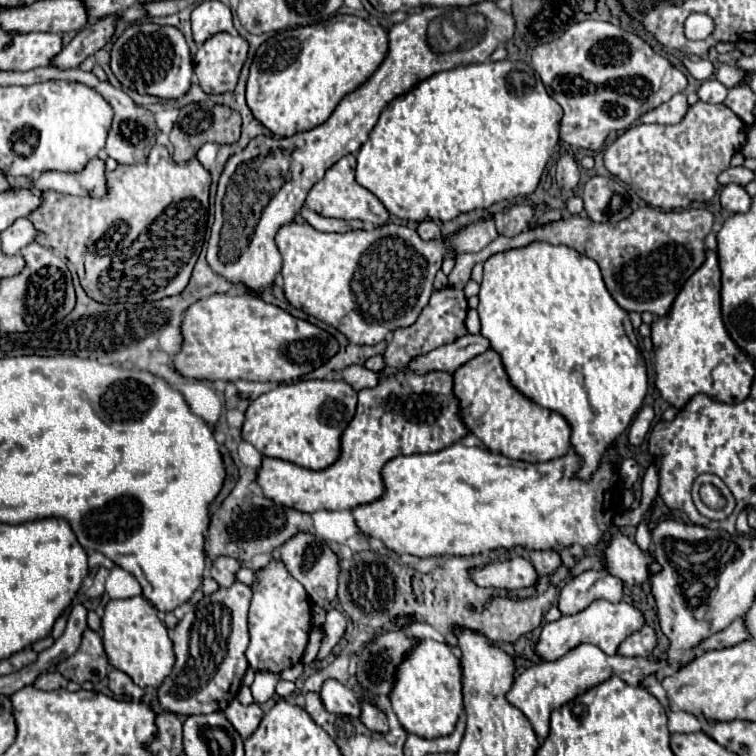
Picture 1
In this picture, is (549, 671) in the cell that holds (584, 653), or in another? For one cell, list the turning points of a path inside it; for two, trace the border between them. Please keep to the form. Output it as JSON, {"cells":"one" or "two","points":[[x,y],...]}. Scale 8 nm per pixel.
{"cells":"one","points":[[566,670]]}

